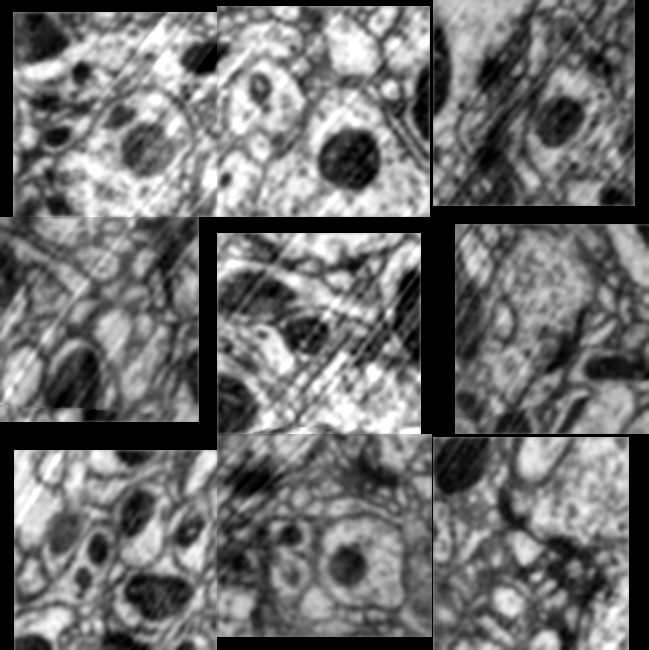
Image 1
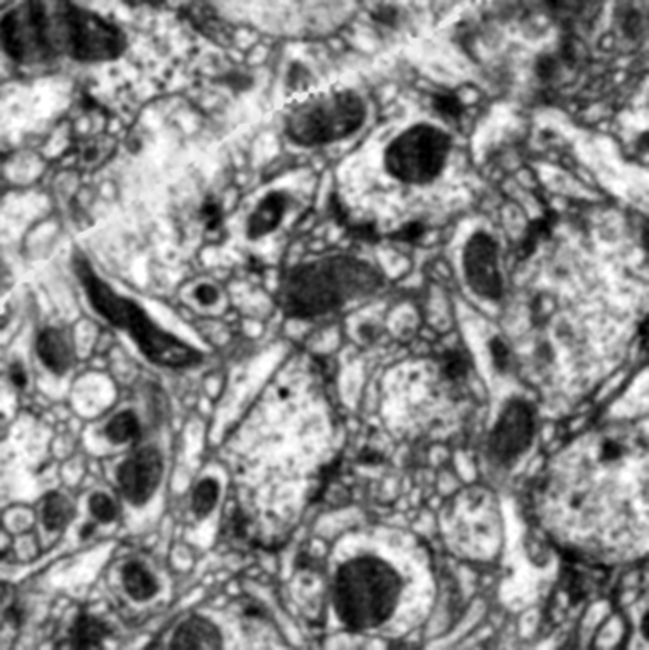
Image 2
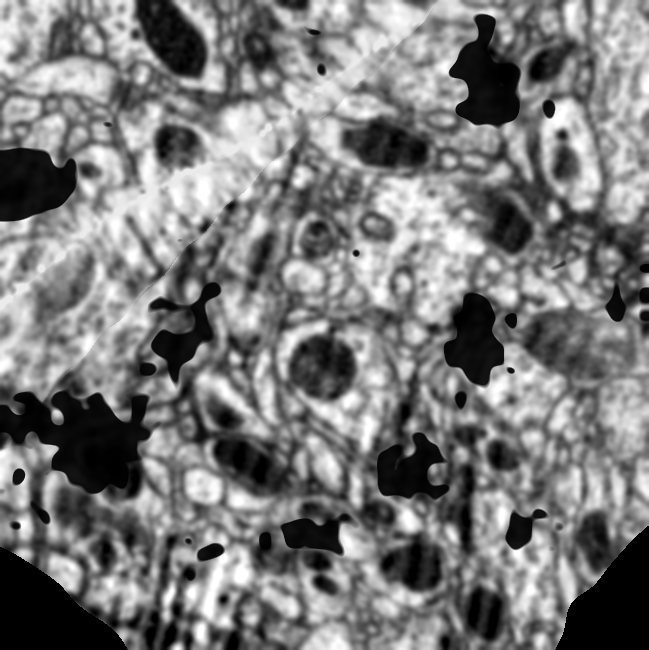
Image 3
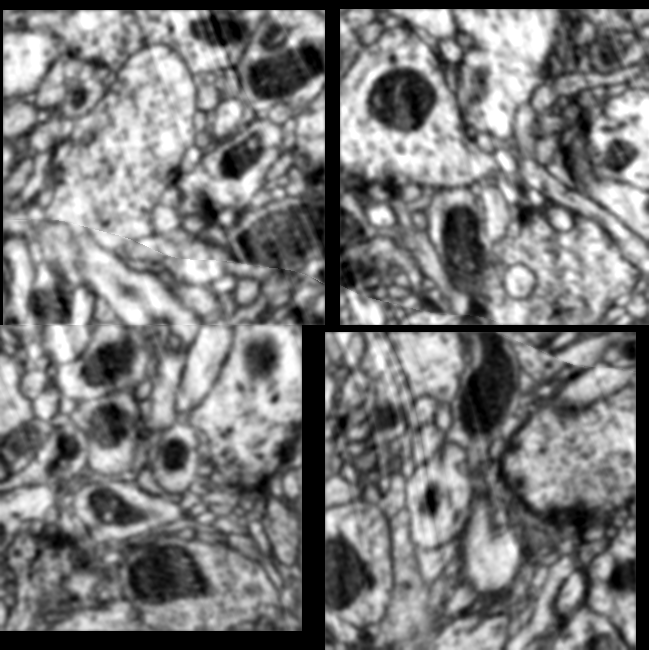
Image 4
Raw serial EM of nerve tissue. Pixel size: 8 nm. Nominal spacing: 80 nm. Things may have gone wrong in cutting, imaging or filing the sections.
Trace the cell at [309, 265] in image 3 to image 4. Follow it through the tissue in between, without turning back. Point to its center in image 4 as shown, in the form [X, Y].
[368, 320]

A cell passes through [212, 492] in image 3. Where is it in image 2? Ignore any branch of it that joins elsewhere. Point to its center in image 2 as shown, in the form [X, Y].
[95, 394]

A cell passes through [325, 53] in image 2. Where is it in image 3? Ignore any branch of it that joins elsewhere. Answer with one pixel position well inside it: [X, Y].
[99, 165]

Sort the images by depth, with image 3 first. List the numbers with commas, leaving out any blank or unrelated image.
3, 1, 4, 2

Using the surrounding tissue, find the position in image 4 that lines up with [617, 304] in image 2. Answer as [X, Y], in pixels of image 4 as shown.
[591, 286]

